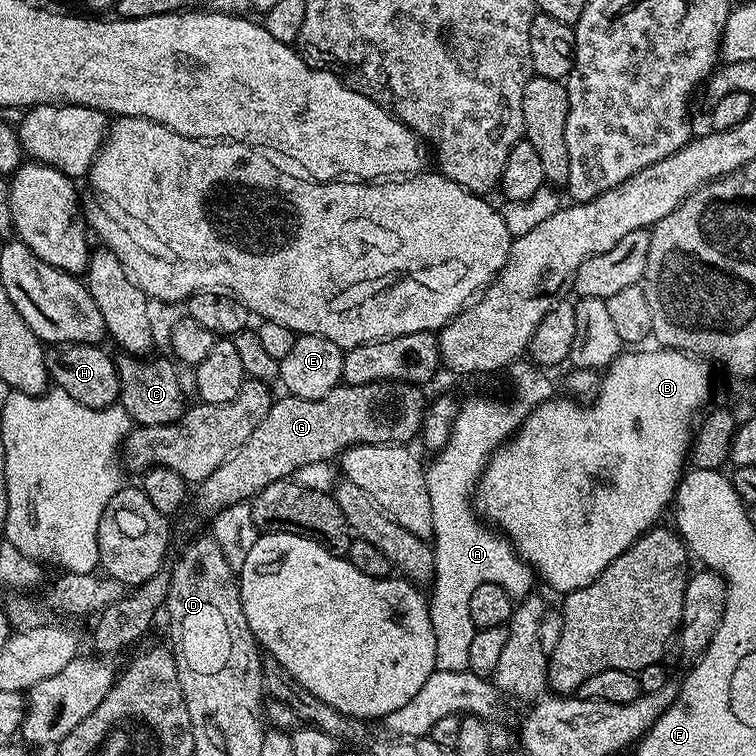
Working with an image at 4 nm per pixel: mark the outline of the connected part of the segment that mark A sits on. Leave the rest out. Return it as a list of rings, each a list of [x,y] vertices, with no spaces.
[[[521,358],[511,365],[512,372],[512,401],[503,404],[500,400],[468,400],[459,405],[456,413],[456,420],[452,423],[450,438],[444,448],[435,453],[436,456],[426,468],[426,486],[430,494],[430,510],[434,514],[434,526],[432,527],[431,537],[434,539],[434,566],[436,575],[431,581],[430,599],[428,609],[430,610],[430,622],[434,626],[434,658],[439,670],[462,670],[468,671],[470,662],[470,641],[474,638],[476,627],[474,618],[470,618],[470,597],[474,590],[483,584],[497,584],[503,588],[515,589],[516,576],[528,580],[534,576],[534,569],[531,568],[516,553],[512,546],[512,541],[505,538],[495,527],[489,526],[478,515],[474,507],[474,493],[476,481],[484,472],[484,467],[488,465],[488,460],[492,453],[505,443],[514,433],[520,429],[526,417],[532,411],[553,399],[552,380],[545,369]]]

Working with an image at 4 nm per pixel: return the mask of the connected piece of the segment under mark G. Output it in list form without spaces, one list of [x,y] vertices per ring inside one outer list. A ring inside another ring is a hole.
[[[379,380],[354,386],[341,383],[326,398],[311,400],[287,394],[273,399],[266,418],[258,422],[254,434],[210,478],[199,485],[200,508],[207,514],[221,512],[226,506],[251,501],[263,488],[287,480],[310,462],[332,462],[344,449],[355,444],[403,444],[416,440],[424,421],[426,399],[415,384]]]

